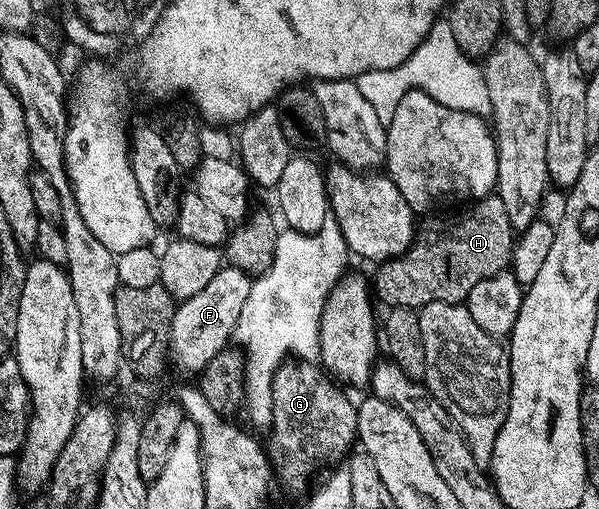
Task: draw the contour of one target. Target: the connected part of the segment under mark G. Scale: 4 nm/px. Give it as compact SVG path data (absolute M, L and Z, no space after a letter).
M304 361L296 365L300 367L288 366L281 366L272 376L272 421L270 424L272 440L266 443L266 454L278 483L281 483L288 491L305 490L304 492L307 492L309 490L308 482L311 481L312 474L323 463L332 463L335 459L340 458L343 460L349 454L353 444L357 442L357 404L351 403L343 395L342 392L344 391L315 362Z

